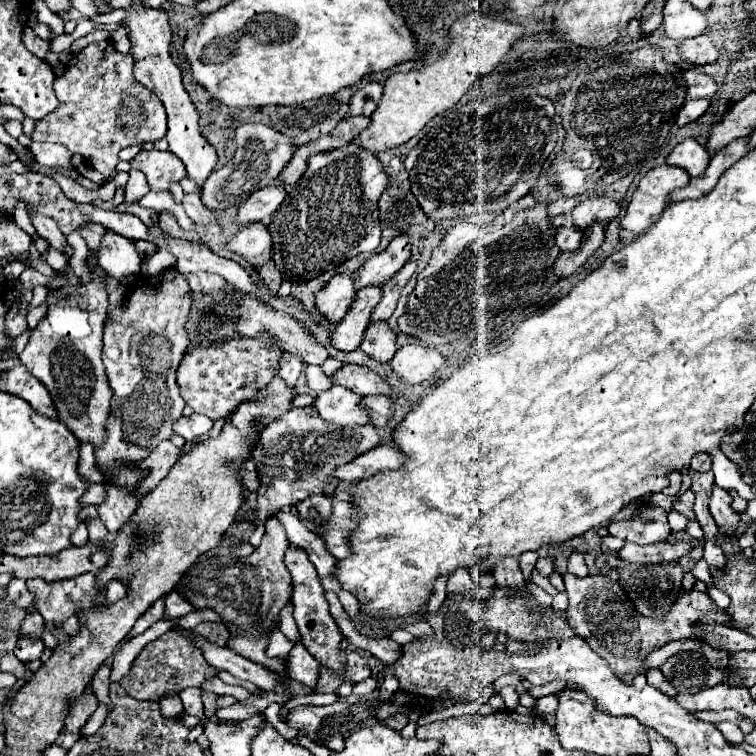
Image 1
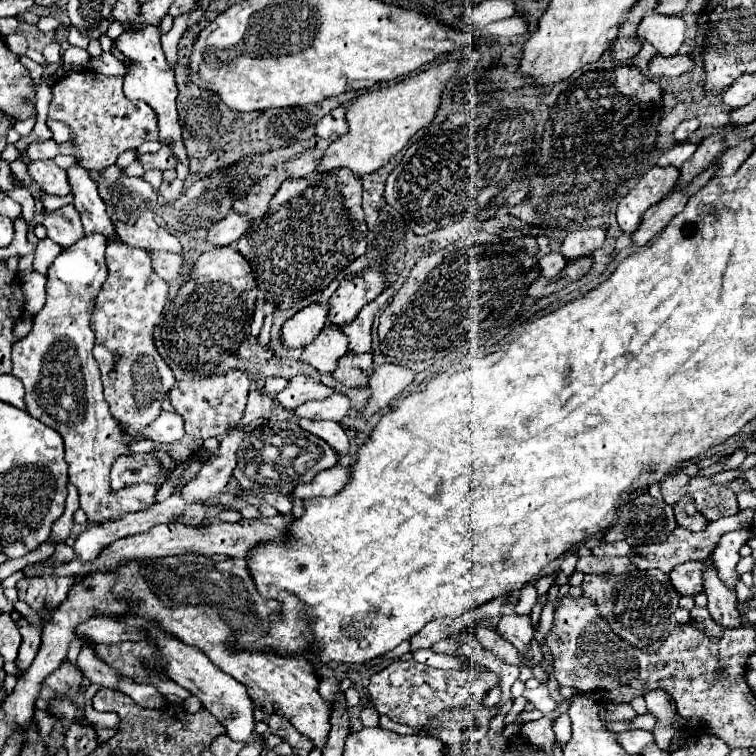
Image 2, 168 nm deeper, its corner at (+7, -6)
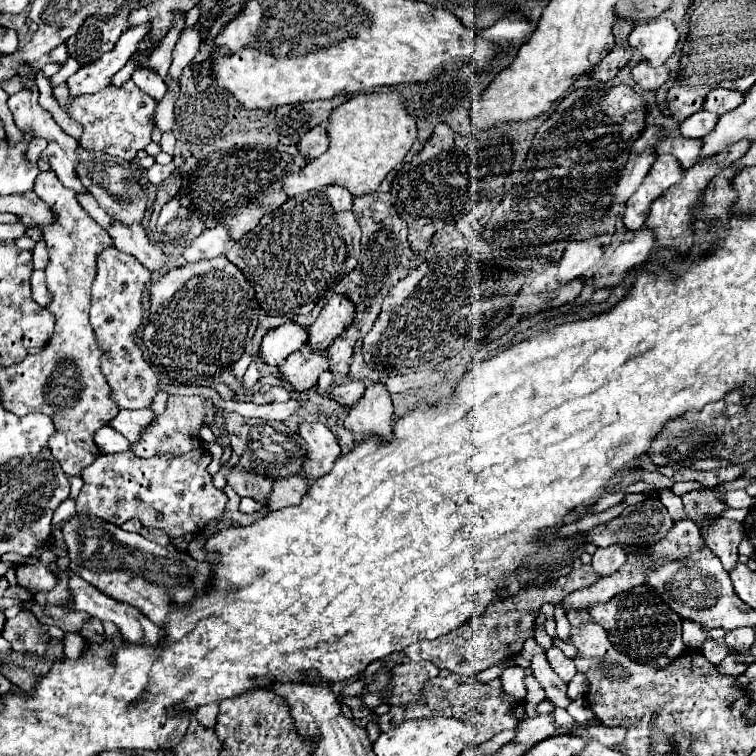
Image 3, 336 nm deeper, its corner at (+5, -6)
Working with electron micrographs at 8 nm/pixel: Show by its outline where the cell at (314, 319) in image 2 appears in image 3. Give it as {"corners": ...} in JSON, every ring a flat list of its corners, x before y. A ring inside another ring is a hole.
{"corners":[[287,322,279,328,269,330,259,346,259,356,269,366,279,366,291,352,299,350,307,340,307,328]]}

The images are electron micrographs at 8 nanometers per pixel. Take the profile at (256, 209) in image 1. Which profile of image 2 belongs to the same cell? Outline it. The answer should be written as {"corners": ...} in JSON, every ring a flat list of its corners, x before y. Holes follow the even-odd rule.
{"corners":[[231,212,209,230,207,238,215,246,229,246,229,244,235,244,249,226,251,226,249,218,245,218,243,214]]}

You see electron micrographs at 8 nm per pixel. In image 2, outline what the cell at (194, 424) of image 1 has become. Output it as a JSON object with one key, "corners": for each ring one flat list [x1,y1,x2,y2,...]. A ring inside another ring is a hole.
{"corners":[[161,412,159,418,141,432,141,438,165,442,165,444,181,440,183,436,185,436,185,420,179,414,171,414,171,412]]}

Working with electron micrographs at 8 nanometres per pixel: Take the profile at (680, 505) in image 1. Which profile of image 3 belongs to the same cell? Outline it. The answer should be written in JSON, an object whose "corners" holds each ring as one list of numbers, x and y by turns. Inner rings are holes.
{"corners":[[715,518,711,530,709,528,703,530,705,544,719,556,719,560,723,562,723,568,727,572,735,568,735,562,739,558,737,546,743,538,745,538,745,534,743,534,741,522,723,520,723,518]]}

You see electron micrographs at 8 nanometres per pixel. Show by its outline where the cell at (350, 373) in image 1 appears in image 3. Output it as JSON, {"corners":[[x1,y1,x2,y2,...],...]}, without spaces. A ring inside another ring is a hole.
{"corners":[[273,386,269,392,261,394,261,392,255,392,251,402,253,404,271,404,271,402,287,402,291,398,291,390,283,388,283,386]]}

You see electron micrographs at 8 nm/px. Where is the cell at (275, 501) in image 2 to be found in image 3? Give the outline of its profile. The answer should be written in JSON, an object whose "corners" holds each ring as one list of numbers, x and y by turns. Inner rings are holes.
{"corners":[[237,464,231,470,231,474,227,474,225,480,239,496,247,496,247,498,255,498,255,500,265,500,273,486,271,478,255,474,253,470,245,472,245,468,241,464]]}

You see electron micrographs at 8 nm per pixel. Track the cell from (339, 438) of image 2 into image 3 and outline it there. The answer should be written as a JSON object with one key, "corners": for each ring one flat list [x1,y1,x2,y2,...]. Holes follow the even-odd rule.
{"corners":[[321,422,301,424,299,434,307,444,307,454,301,464,301,474,309,480,327,474,339,456,337,436]]}

